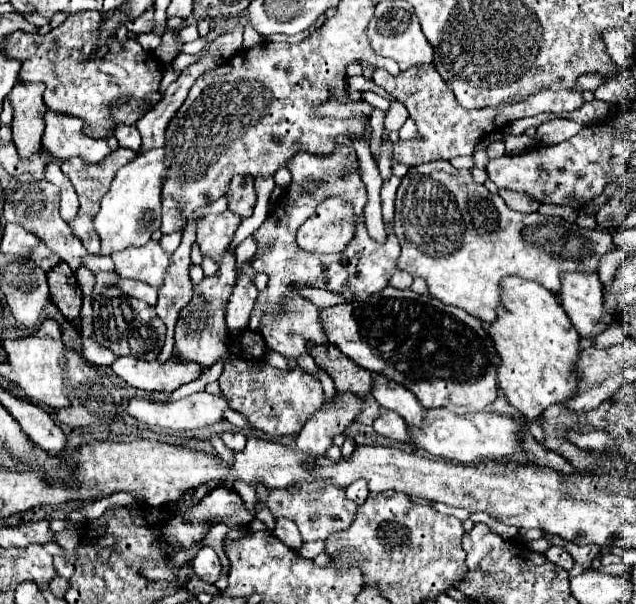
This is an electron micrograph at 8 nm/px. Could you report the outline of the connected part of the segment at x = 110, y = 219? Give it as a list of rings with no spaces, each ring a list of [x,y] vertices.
[[[157,148],[157,150],[139,152],[137,158],[129,166],[123,166],[115,174],[109,192],[101,200],[101,210],[93,220],[95,230],[97,230],[99,238],[101,238],[101,252],[99,254],[109,256],[109,254],[113,254],[117,250],[123,250],[127,246],[143,246],[143,244],[147,244],[151,240],[151,234],[155,230],[159,230],[159,226],[161,226],[161,190],[163,190],[165,170],[167,170],[167,166],[165,166],[165,150]]]

